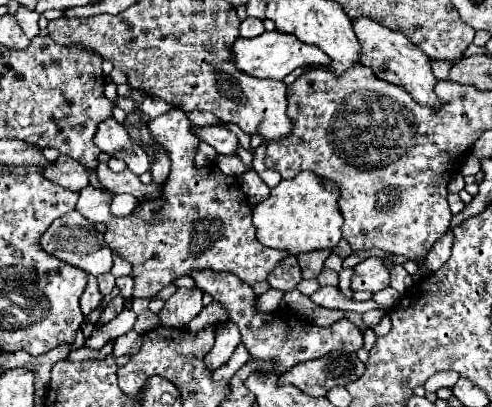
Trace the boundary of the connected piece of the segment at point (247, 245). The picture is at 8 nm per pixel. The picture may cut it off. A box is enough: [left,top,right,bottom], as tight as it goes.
[75,111,291,297]

